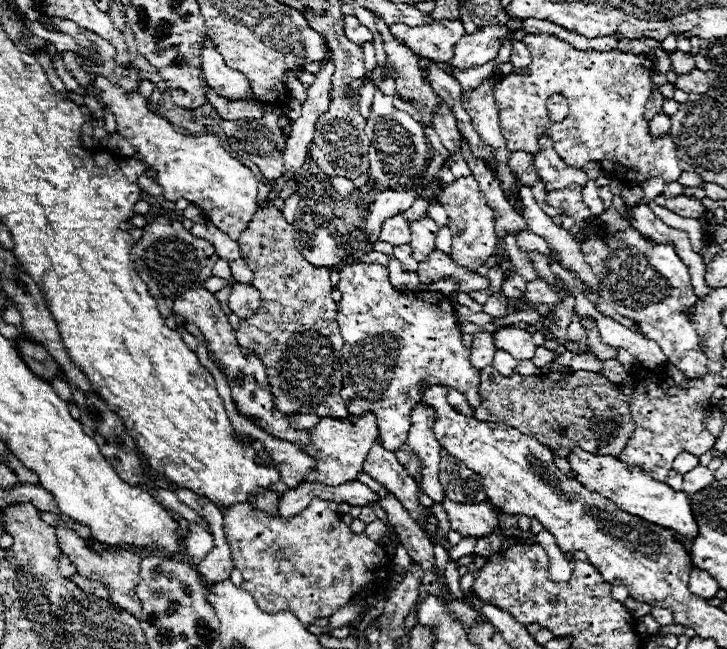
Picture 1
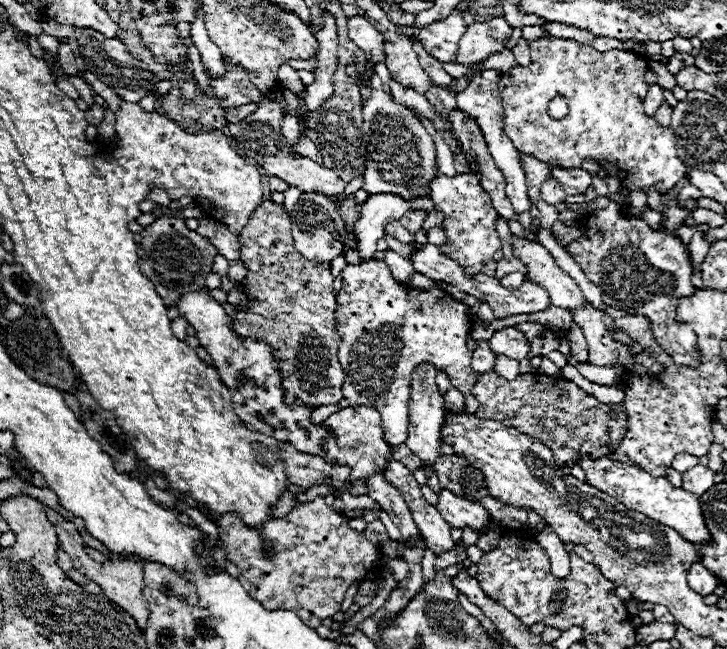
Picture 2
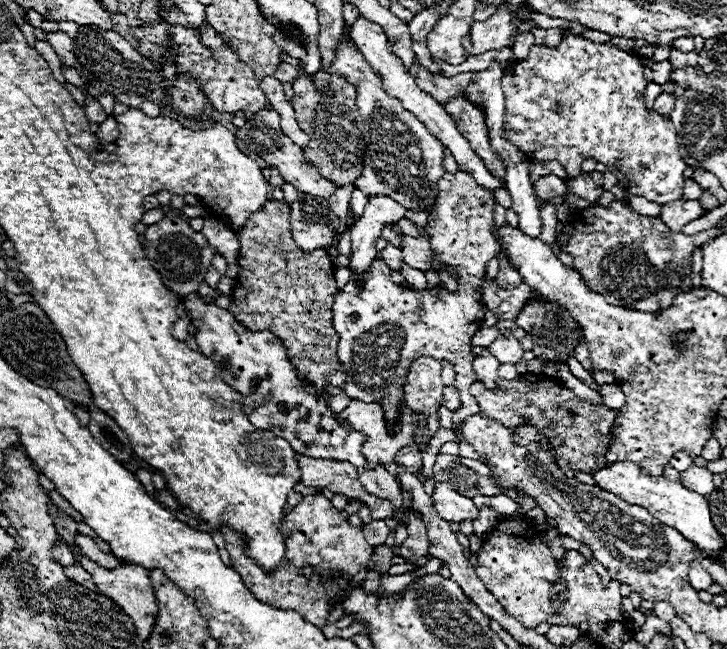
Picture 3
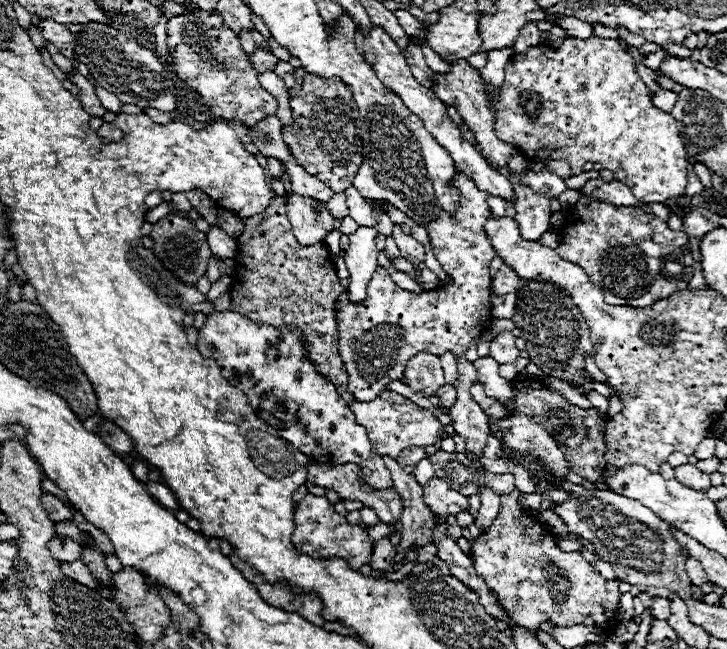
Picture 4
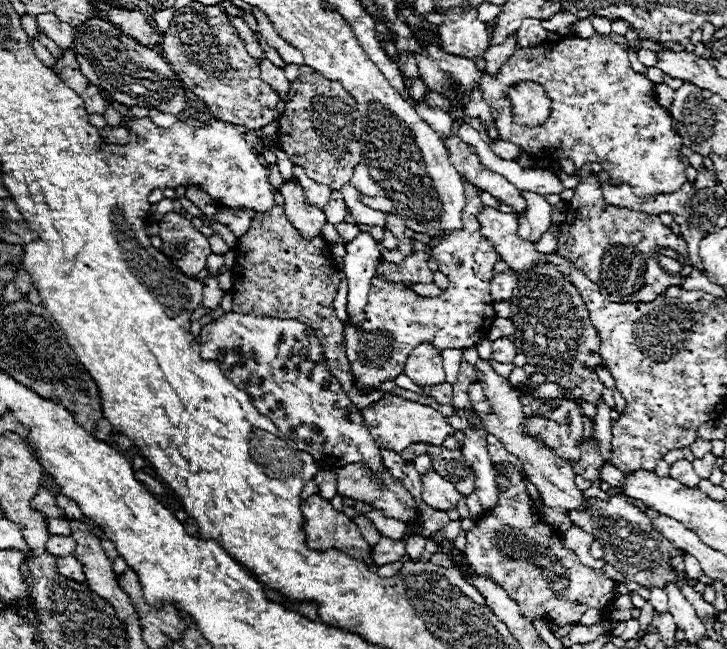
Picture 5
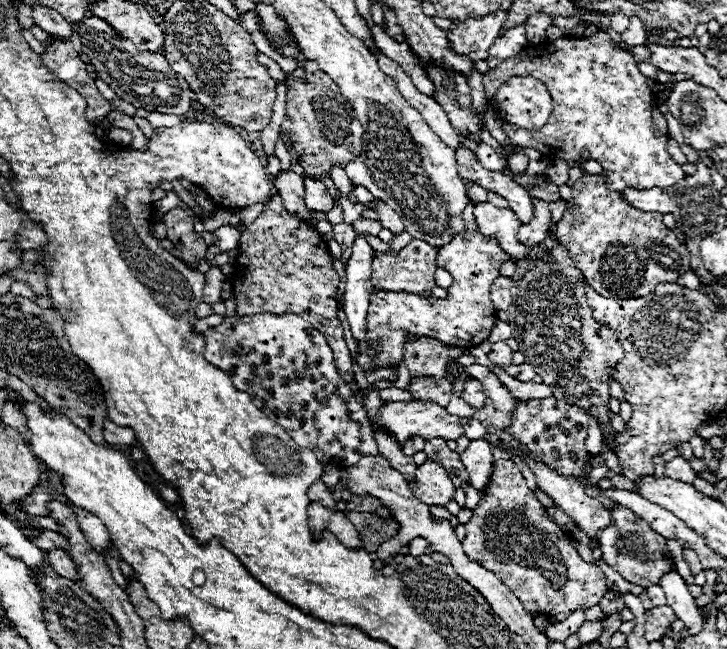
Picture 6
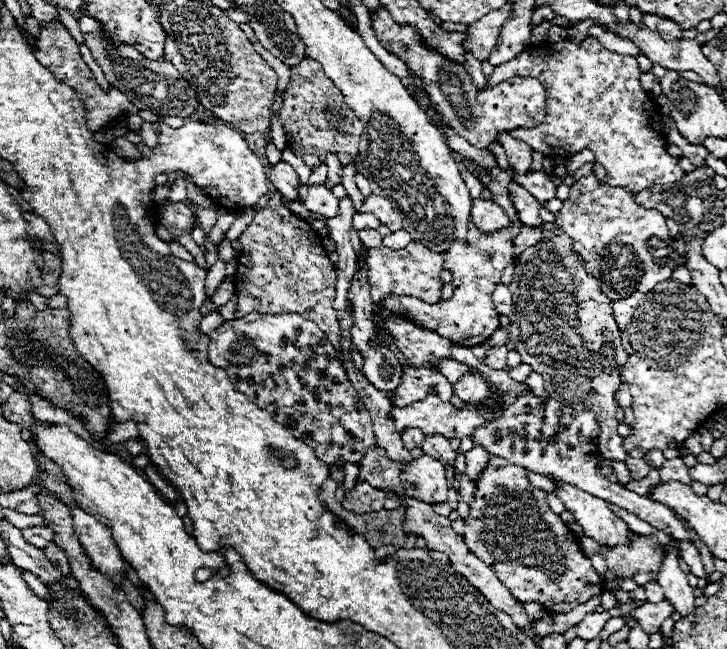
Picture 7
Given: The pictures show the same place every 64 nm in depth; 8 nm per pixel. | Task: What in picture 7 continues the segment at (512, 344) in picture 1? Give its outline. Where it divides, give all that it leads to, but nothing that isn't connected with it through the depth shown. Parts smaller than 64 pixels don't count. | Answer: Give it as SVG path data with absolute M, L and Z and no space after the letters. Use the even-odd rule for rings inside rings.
M502 344L502 346L492 346L486 352L484 364L494 368L494 370L504 370L506 368L506 360L508 360L508 348L506 348L506 344Z

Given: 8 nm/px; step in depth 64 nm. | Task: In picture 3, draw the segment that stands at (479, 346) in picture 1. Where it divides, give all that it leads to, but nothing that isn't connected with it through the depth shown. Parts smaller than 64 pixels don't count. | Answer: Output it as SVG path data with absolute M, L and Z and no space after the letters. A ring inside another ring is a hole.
M482 350L480 354L474 356L474 372L478 374L478 380L482 380L488 388L496 386L498 366L500 362L488 350Z

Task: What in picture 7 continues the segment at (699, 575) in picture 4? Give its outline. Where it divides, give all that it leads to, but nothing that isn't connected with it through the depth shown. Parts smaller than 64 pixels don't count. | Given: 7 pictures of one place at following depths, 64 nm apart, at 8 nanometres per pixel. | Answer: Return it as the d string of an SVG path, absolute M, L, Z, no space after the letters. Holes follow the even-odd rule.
M680 542L680 552L682 552L684 562L690 566L690 572L694 576L704 576L704 566L702 566L702 560L700 560L696 546L690 542Z

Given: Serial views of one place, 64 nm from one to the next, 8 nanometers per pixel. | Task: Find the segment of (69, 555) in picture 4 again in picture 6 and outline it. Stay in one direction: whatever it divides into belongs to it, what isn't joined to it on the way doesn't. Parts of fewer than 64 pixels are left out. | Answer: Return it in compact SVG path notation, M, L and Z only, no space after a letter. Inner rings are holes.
M42 530L42 536L36 540L36 546L40 550L68 550L68 538L62 538L62 534L52 532L52 530Z

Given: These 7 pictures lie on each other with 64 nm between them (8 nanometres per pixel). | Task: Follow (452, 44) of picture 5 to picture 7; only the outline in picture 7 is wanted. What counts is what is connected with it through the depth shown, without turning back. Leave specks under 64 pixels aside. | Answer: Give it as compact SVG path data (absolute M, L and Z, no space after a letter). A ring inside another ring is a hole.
M504 4L502 8L486 14L486 18L468 24L468 28L464 30L466 38L462 40L462 48L468 50L476 60L486 60L496 44L496 38L500 36L500 28L510 18L510 14L512 6Z

